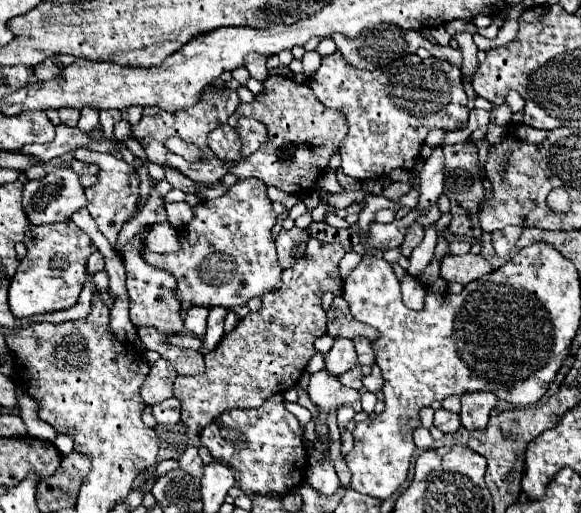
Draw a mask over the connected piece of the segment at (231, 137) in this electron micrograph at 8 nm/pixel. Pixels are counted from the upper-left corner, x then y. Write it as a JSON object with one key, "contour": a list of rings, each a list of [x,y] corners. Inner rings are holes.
{"contour":[[[270,76],[264,82],[264,90],[254,96],[254,102],[240,104],[236,114],[216,128],[208,136],[208,146],[220,160],[234,162],[232,174],[240,180],[260,178],[266,186],[276,186],[282,192],[306,196],[316,188],[322,170],[328,166],[330,156],[338,150],[342,138],[346,136],[346,120],[338,110],[326,108],[306,84],[296,84],[290,78]],[[248,116],[266,126],[268,132],[276,132],[276,152],[258,150],[250,158],[240,160],[240,140],[238,140],[238,118]]]}

